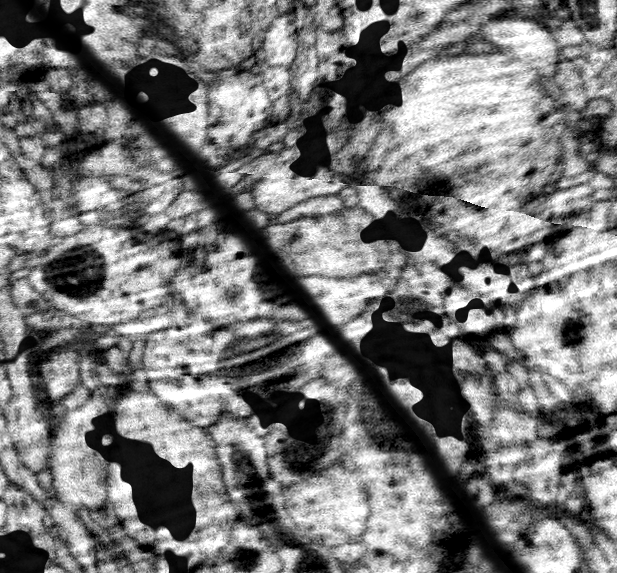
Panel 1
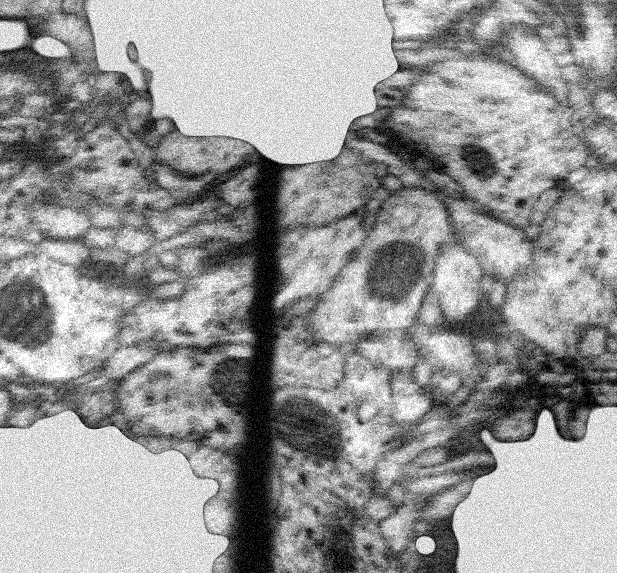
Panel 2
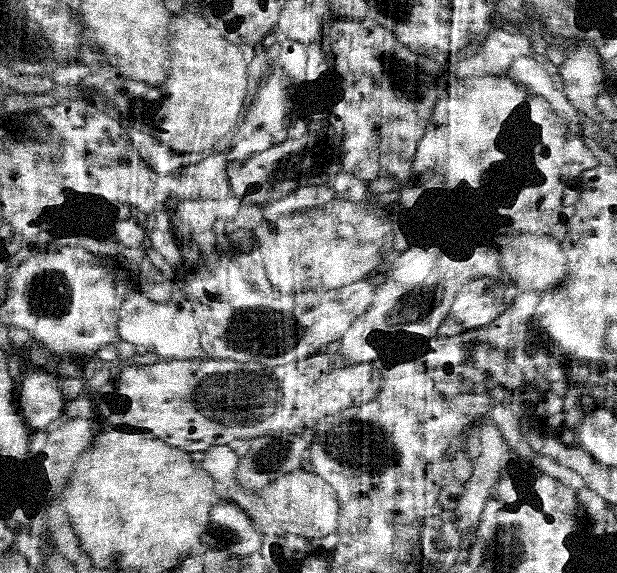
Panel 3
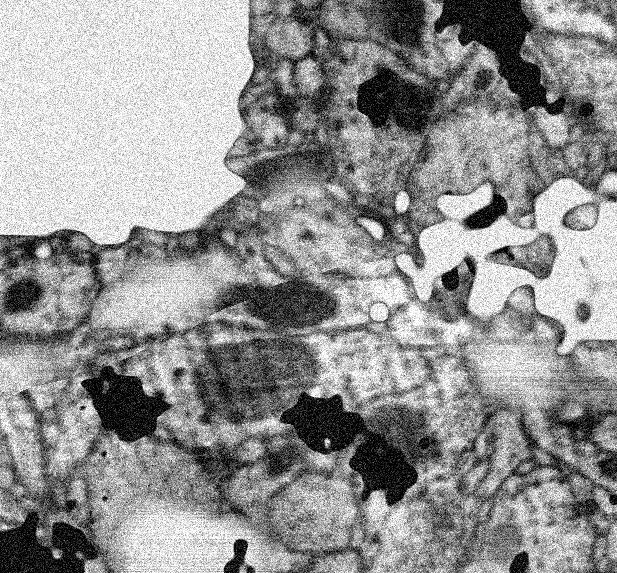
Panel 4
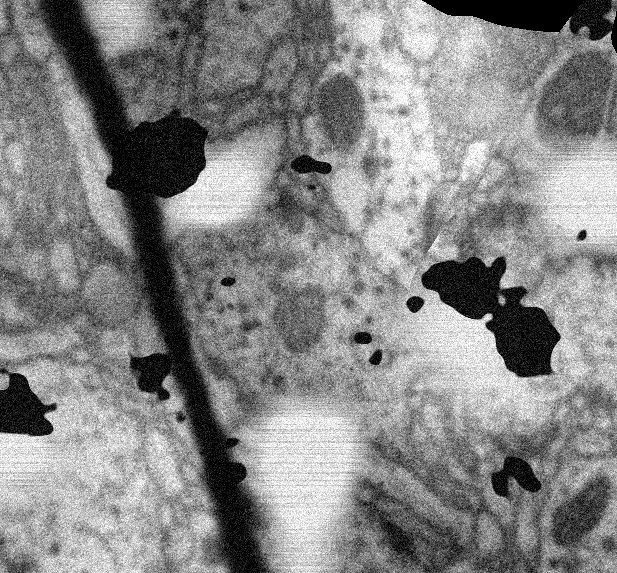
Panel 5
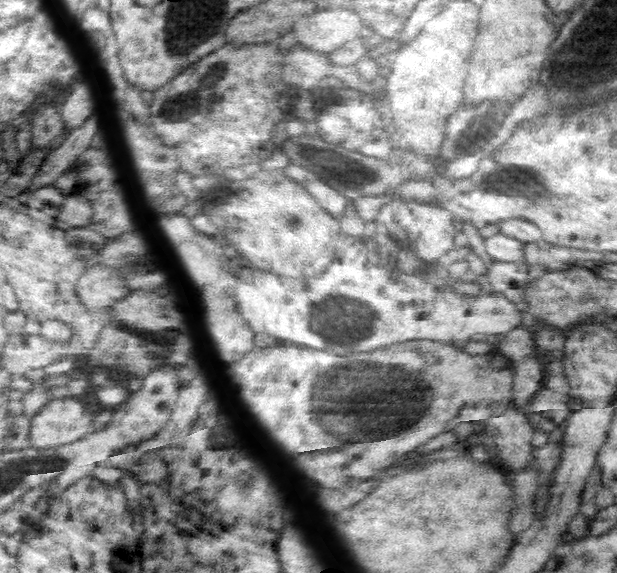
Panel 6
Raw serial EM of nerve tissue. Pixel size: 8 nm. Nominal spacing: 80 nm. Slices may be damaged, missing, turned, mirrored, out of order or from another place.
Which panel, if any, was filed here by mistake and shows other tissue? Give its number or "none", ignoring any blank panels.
5

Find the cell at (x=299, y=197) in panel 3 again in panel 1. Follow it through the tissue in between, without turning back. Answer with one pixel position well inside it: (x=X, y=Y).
(x=324, y=206)

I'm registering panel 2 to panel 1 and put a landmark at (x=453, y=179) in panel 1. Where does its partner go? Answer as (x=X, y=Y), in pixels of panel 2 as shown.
(x=486, y=146)

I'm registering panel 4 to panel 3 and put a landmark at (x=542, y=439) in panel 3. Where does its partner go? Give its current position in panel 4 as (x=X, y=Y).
(x=553, y=438)

